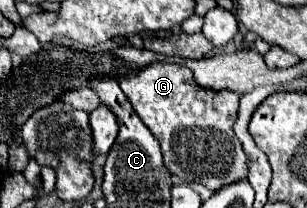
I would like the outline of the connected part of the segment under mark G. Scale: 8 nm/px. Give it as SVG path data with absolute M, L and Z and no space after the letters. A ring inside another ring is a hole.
M150 64L130 78L118 80L134 112L148 126L162 146L164 164L182 182L198 182L208 190L220 190L230 182L248 178L250 160L234 134L240 96L230 90L210 90L198 86L184 66Z

